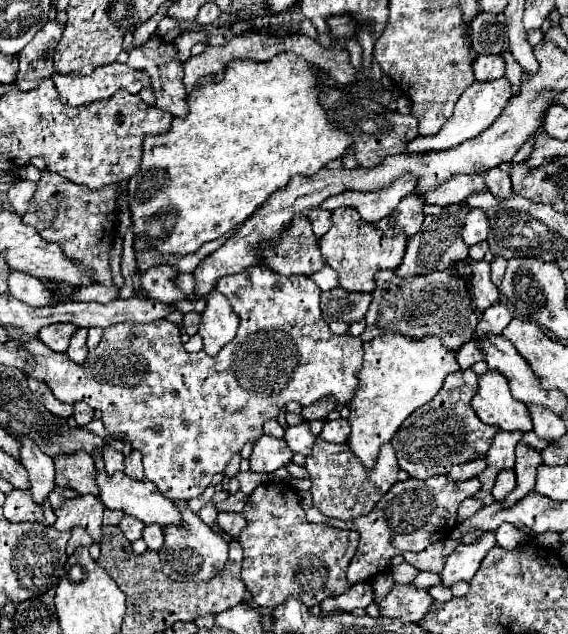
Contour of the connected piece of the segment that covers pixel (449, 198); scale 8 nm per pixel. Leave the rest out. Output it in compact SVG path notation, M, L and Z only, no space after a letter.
M456 174L456 178L450 178L448 182L444 182L444 186L438 186L436 190L416 192L416 196L420 196L426 204L450 206L464 202L472 192L478 190L486 190L482 174Z

